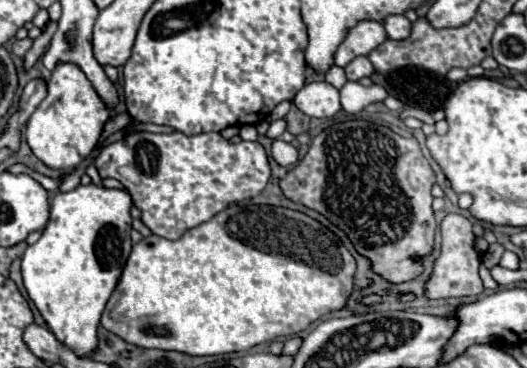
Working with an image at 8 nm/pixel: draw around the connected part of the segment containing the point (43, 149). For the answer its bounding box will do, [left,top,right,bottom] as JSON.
[26,63,108,171]

